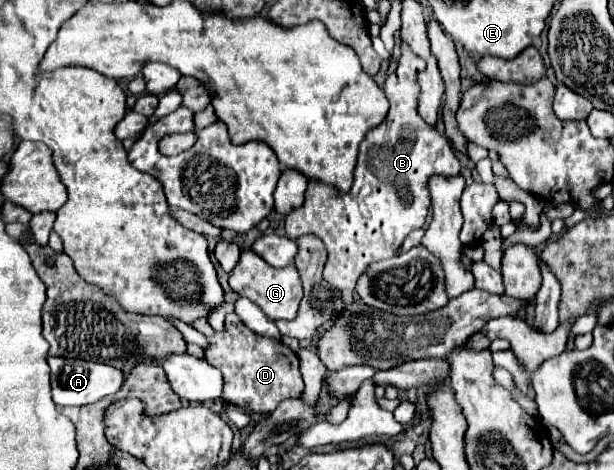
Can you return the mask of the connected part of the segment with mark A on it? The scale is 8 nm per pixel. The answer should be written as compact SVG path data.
M48 358L50 364L50 382L52 382L52 398L56 406L82 406L98 402L104 396L116 394L124 384L124 372L100 364L100 362L86 362L86 360L68 360L68 358Z

